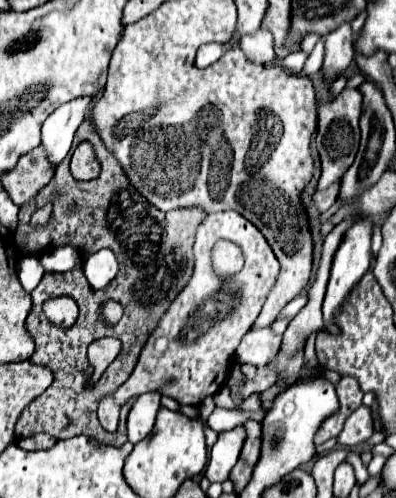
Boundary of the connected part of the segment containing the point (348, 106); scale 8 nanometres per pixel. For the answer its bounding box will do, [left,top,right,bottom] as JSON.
[315,88,361,190]

